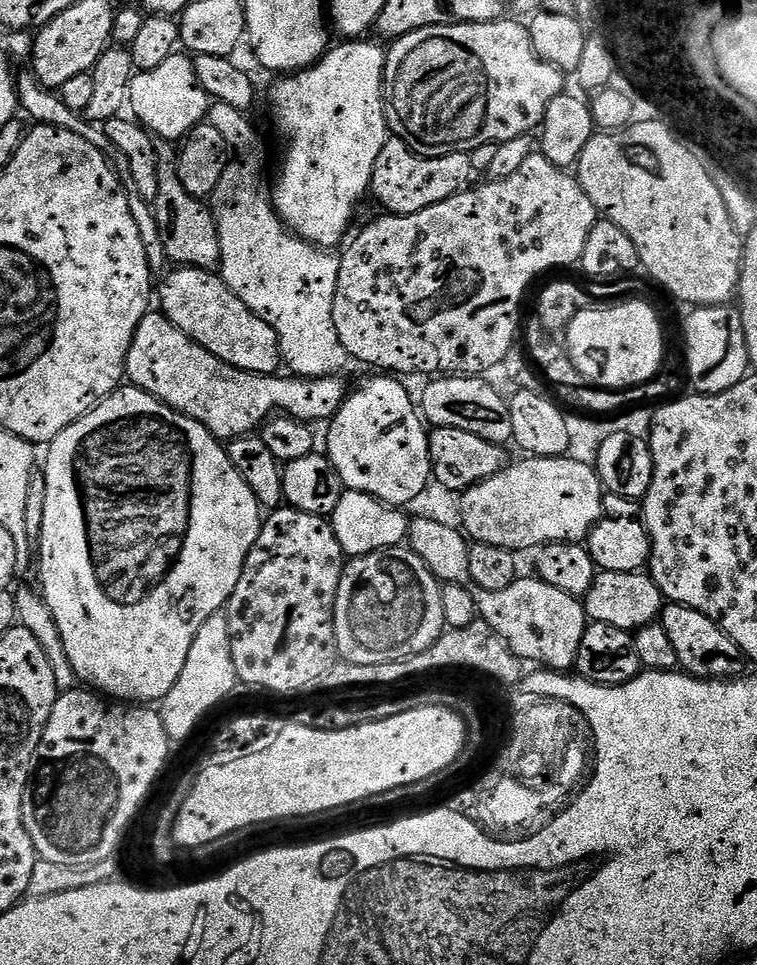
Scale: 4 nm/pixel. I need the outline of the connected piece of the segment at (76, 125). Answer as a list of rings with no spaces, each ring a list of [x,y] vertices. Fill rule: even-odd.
[[[24,70],[21,76],[19,73],[17,79],[17,103],[21,111],[23,113],[26,111],[33,119],[33,123],[58,126],[60,129],[67,129],[72,134],[76,134],[80,138],[85,138],[86,142],[90,143],[90,145],[94,146],[98,151],[103,152],[107,159],[111,161],[112,167],[117,172],[117,176],[127,194],[131,218],[137,223],[138,232],[142,237],[142,244],[146,249],[148,265],[151,266],[151,270],[154,274],[163,273],[165,271],[164,266],[166,265],[167,267],[168,259],[166,257],[165,246],[163,245],[157,220],[154,217],[153,207],[149,204],[149,201],[144,200],[142,196],[138,194],[137,186],[135,186],[133,175],[130,172],[130,162],[128,162],[126,156],[110,142],[110,138],[105,134],[103,127],[88,120],[88,118],[84,117],[81,113],[70,110],[65,103],[61,102],[59,95],[56,95],[47,88],[42,88],[35,76],[28,70]]]

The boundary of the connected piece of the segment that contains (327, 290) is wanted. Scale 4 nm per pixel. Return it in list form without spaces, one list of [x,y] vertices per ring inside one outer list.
[[[219,102],[209,107],[206,117],[214,130],[222,130],[230,149],[226,170],[222,170],[222,178],[210,197],[221,242],[218,275],[262,322],[274,326],[283,367],[291,375],[306,380],[335,376],[350,364],[346,346],[334,330],[334,290],[338,286],[340,256],[308,244],[284,225],[272,205],[269,185],[264,185],[264,140],[248,118],[234,106]]]

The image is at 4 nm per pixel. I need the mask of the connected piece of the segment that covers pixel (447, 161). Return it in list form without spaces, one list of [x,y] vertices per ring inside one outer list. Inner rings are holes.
[[[390,138],[382,146],[382,154],[374,162],[371,195],[381,204],[385,213],[394,216],[418,214],[438,202],[446,202],[457,192],[469,187],[468,179],[474,176],[471,155],[467,152],[451,152],[445,156],[419,156],[411,152],[406,142]]]

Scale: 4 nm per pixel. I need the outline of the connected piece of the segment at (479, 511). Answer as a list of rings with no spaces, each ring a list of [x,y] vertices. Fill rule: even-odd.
[[[533,456],[531,458],[520,458],[517,464],[509,463],[498,474],[494,474],[490,478],[486,478],[482,482],[478,482],[472,488],[468,488],[459,497],[460,500],[460,520],[463,531],[475,543],[489,544],[490,546],[502,546],[503,548],[511,548],[513,550],[521,550],[520,548],[539,549],[545,544],[579,544],[587,541],[588,535],[592,533],[592,527],[605,515],[604,496],[606,497],[606,489],[600,483],[600,476],[596,472],[595,467],[591,463],[583,464],[580,460],[572,460],[568,456]]]

